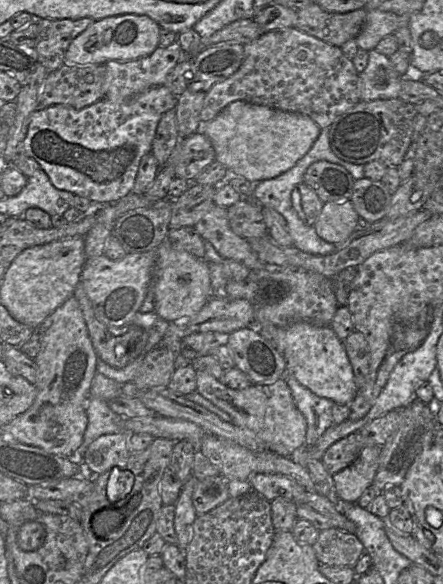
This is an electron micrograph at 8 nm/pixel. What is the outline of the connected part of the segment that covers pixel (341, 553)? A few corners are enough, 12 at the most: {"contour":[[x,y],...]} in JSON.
{"contour":[[320,531],[313,548],[320,563],[354,567],[365,553],[354,533]]}

